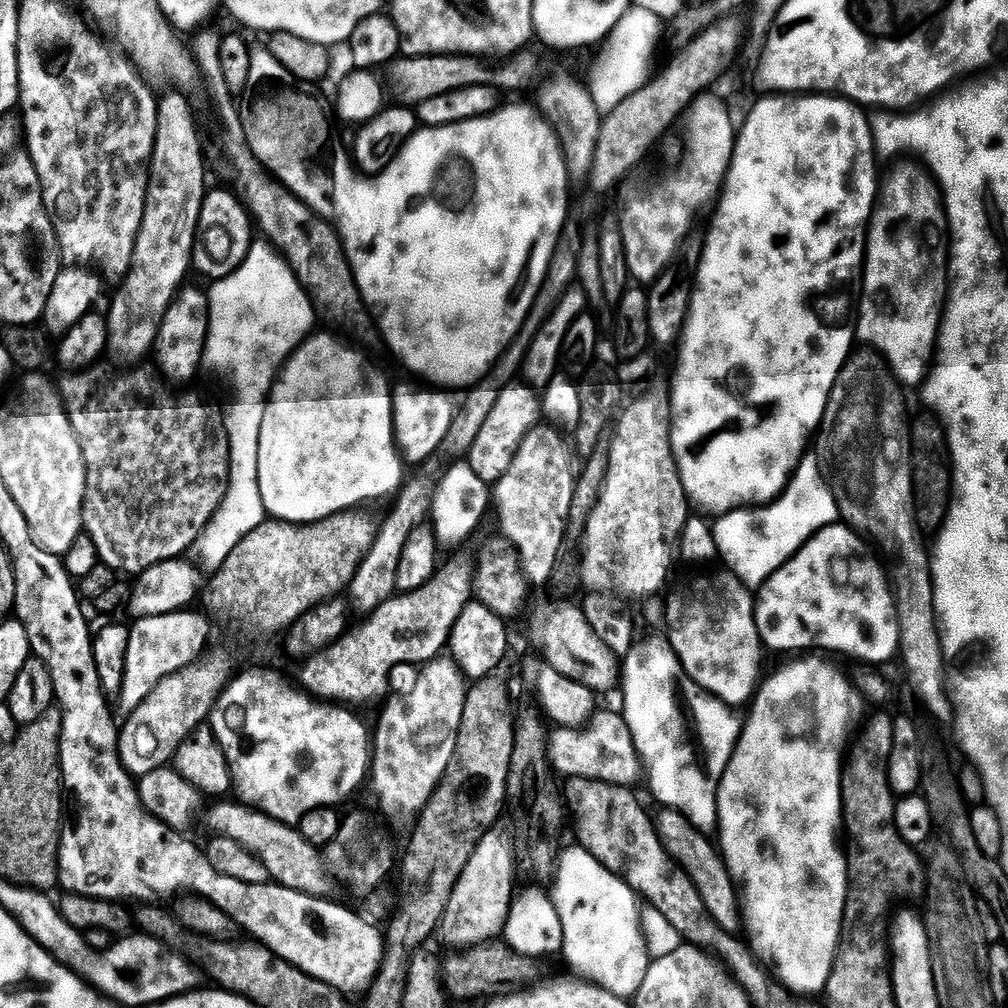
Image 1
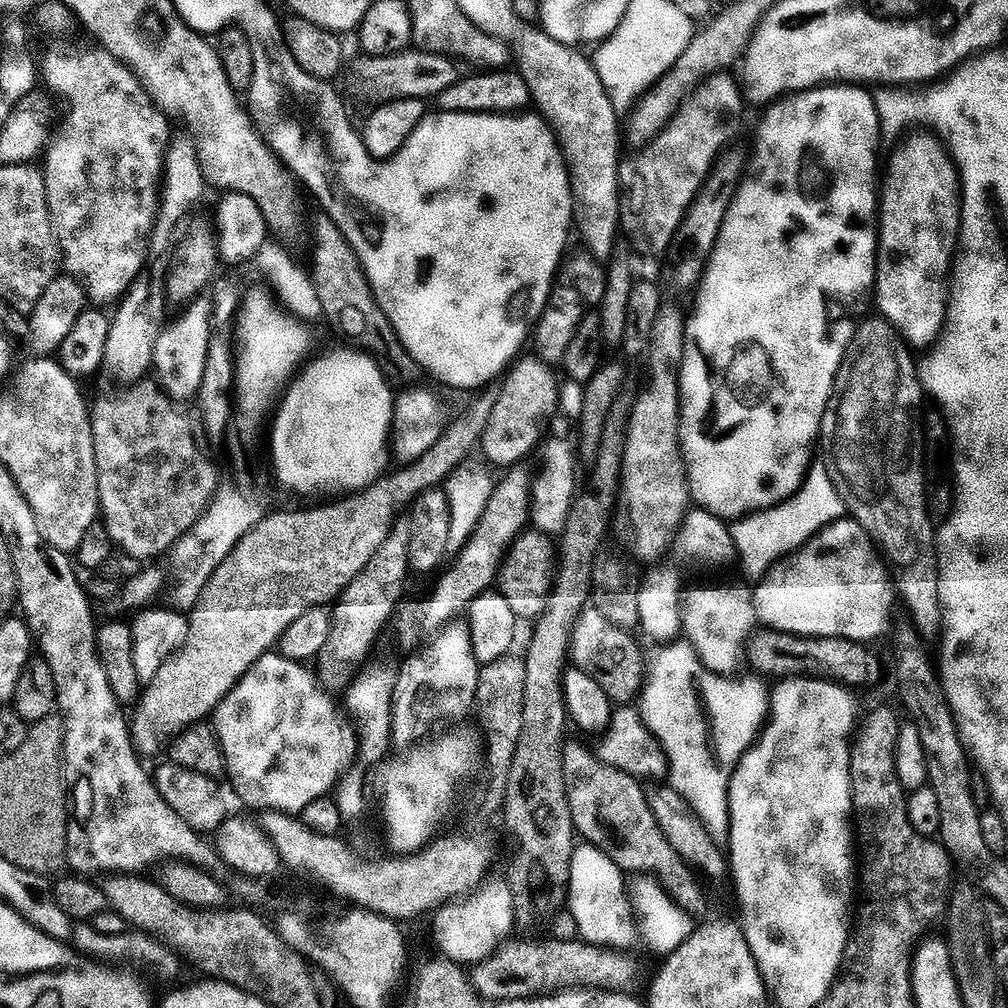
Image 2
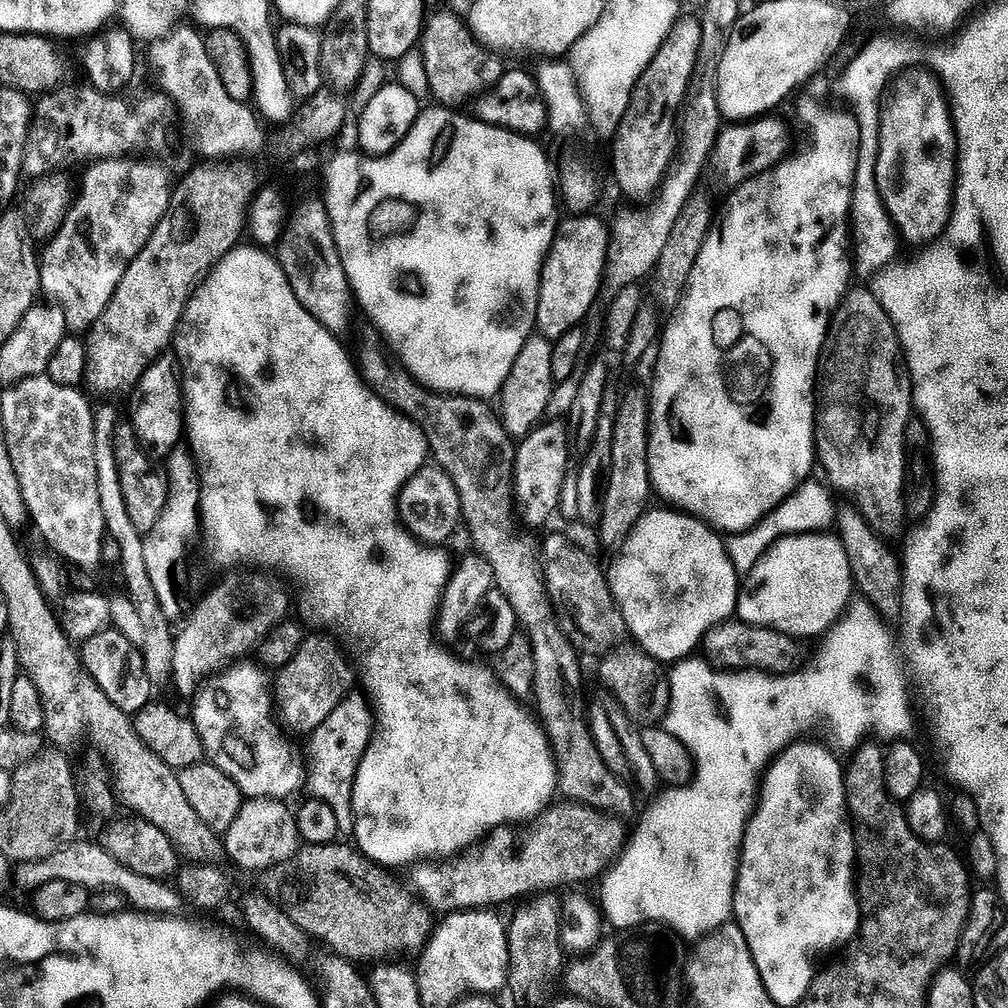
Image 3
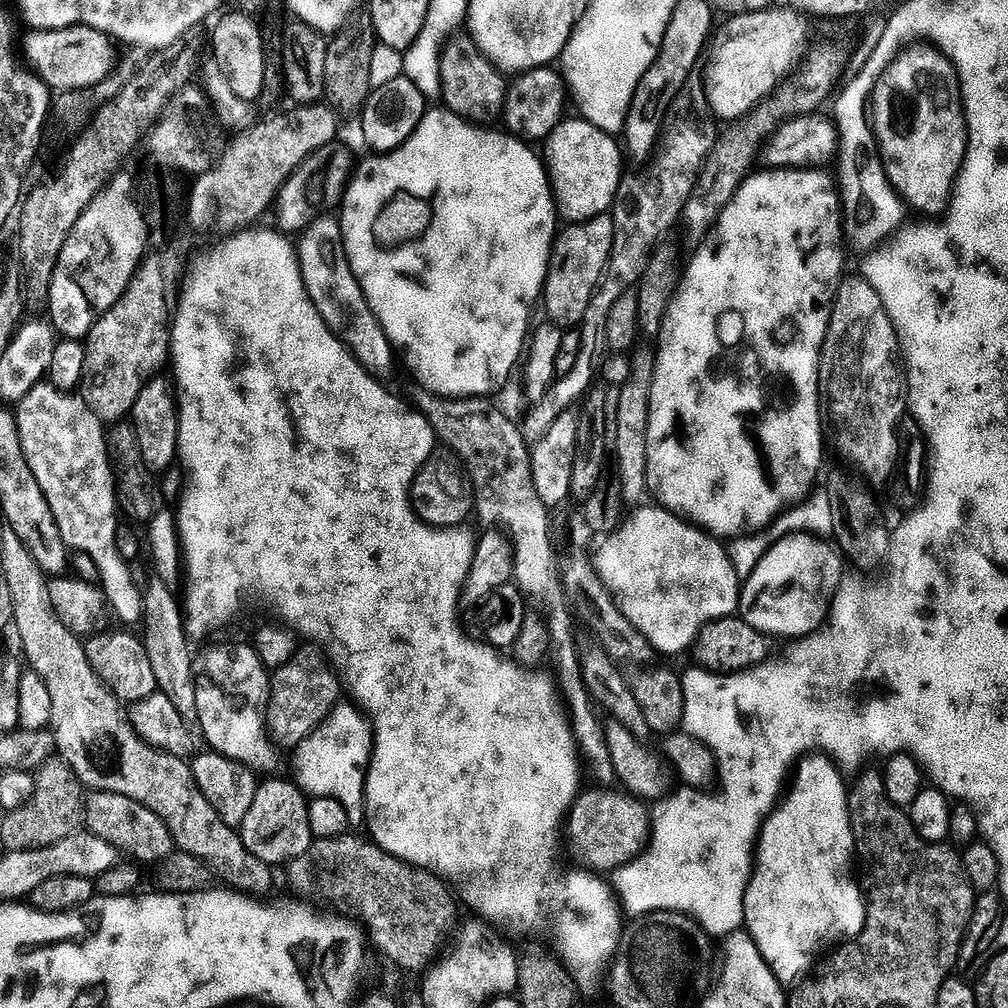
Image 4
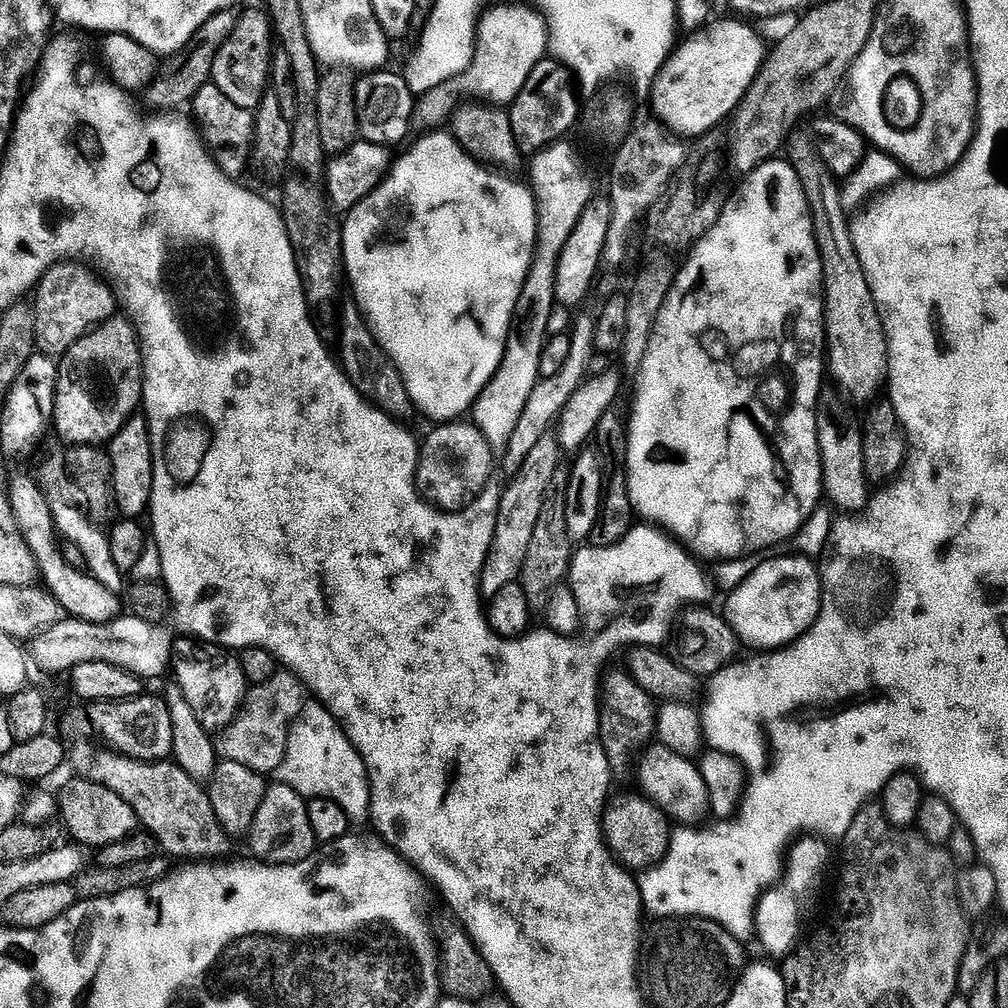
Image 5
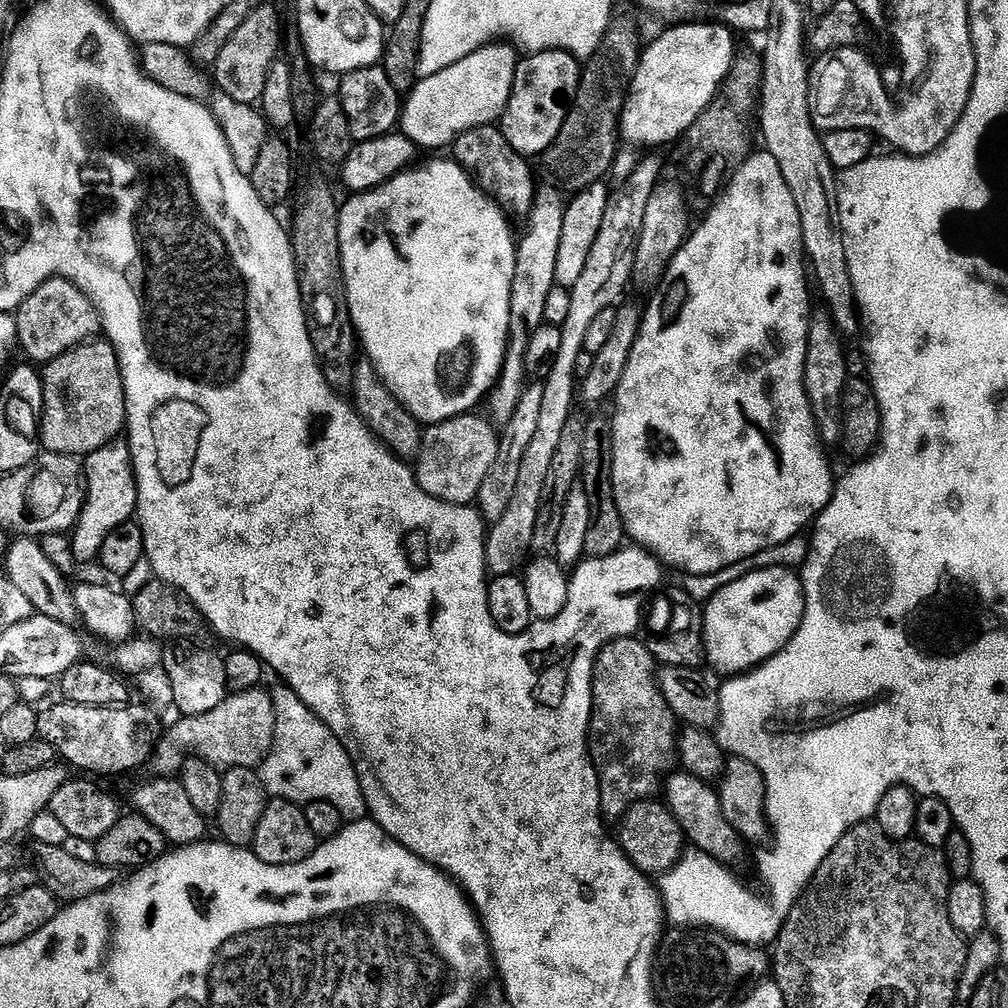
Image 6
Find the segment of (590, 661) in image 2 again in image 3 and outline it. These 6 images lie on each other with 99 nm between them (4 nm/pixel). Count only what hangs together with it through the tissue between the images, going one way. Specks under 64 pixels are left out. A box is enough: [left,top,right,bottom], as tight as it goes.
[599,646,672,726]

